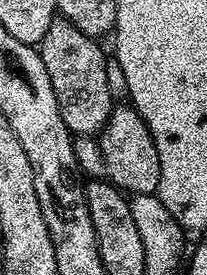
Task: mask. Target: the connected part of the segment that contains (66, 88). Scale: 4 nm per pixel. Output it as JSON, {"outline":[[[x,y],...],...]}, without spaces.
{"outline":[[[57,17],[38,45],[54,95],[58,98],[62,121],[66,122],[66,127],[75,136],[99,134],[108,123],[114,106],[106,81],[105,63],[108,57],[97,43],[95,38],[82,33],[68,19]]]}

